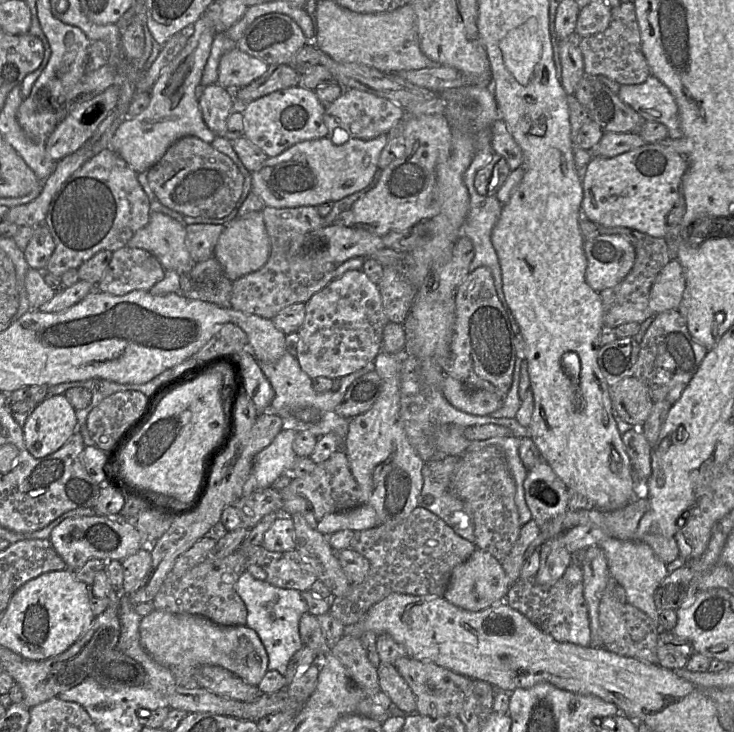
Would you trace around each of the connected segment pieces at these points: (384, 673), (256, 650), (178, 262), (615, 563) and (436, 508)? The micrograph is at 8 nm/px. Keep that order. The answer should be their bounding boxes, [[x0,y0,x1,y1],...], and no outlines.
[[376,661,416,715],[139,610,268,686],[126,212,196,274],[599,537,668,626],[418,456,474,544]]

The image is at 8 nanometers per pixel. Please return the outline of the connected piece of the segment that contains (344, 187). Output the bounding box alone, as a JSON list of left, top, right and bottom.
[252,135,388,208]

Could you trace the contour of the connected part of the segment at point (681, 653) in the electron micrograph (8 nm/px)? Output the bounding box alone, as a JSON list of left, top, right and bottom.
[657,631,694,670]

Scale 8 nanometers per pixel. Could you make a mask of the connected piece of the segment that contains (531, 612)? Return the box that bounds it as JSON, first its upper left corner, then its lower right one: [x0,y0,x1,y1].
[505,578,591,646]

